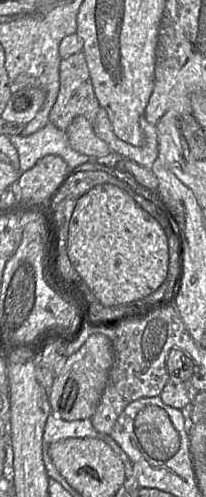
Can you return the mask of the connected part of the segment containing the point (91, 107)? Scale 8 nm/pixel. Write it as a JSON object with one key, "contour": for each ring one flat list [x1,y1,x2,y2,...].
{"contour":[[82,50,62,59,60,88,50,111,49,122,62,131,66,131,78,116,84,116,93,124,99,109]]}

